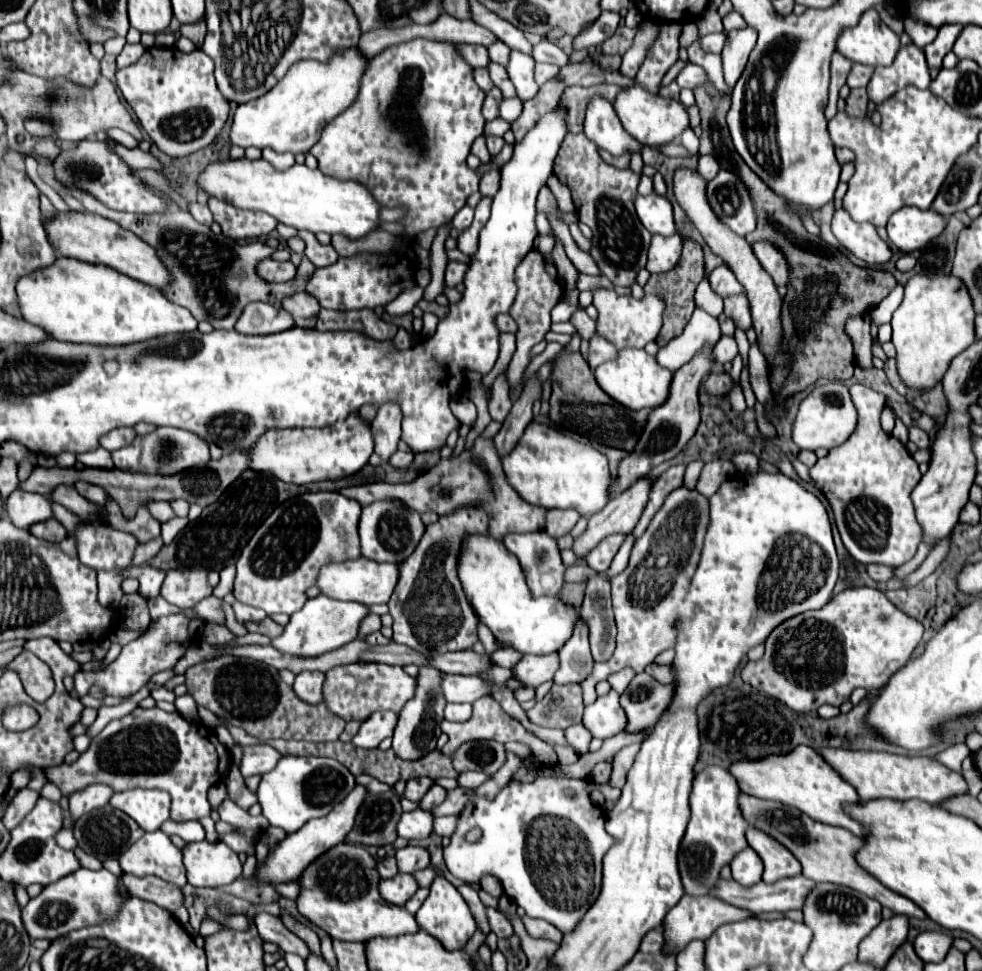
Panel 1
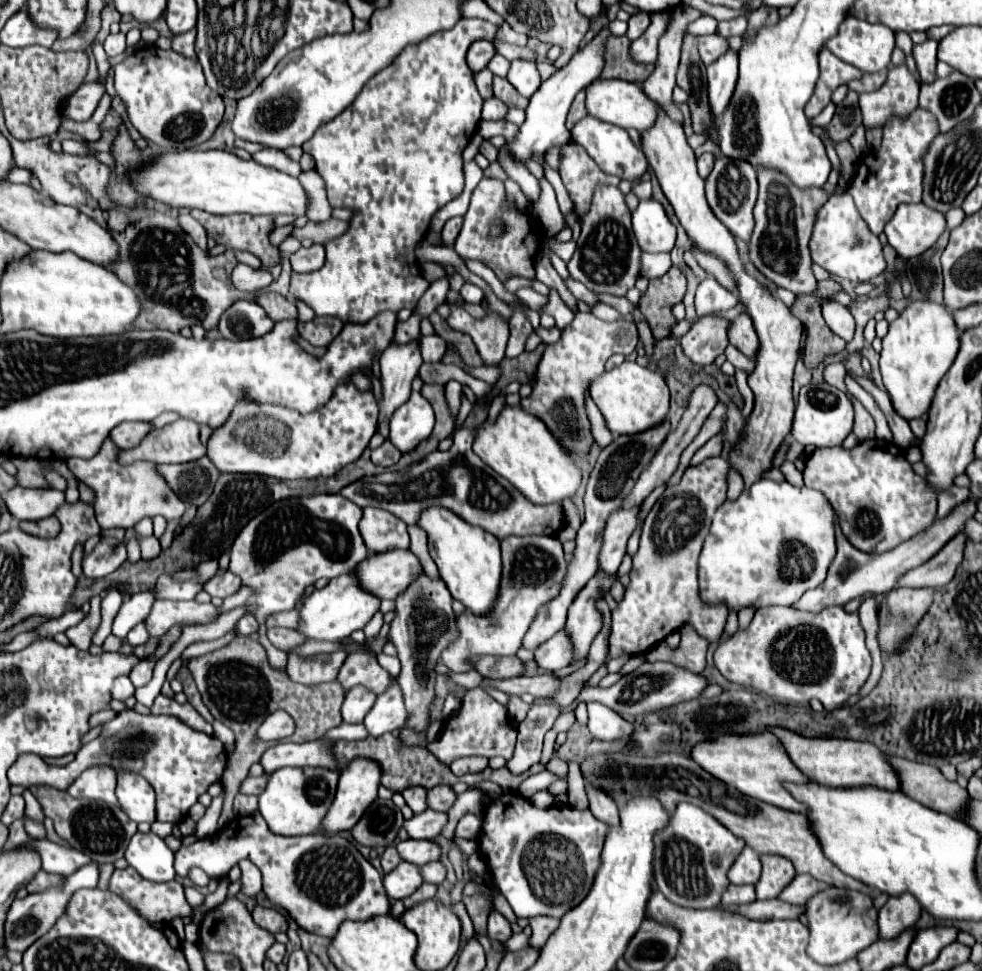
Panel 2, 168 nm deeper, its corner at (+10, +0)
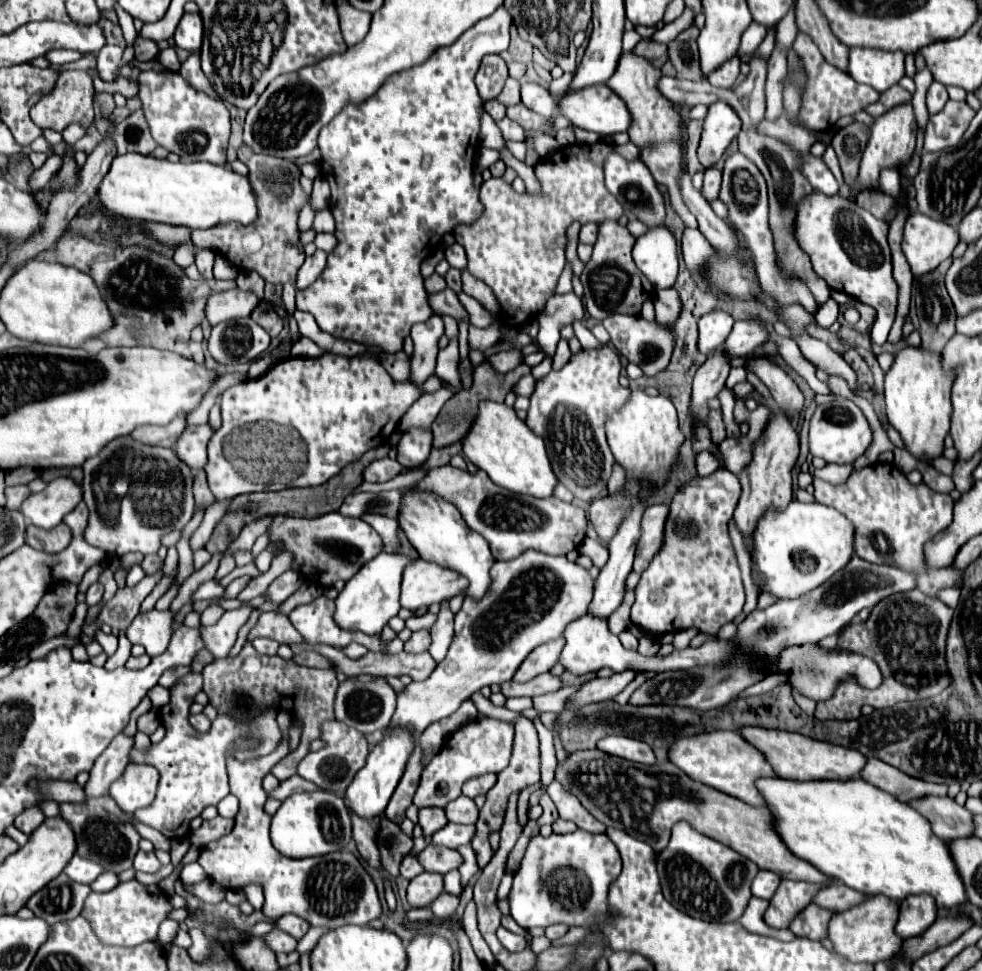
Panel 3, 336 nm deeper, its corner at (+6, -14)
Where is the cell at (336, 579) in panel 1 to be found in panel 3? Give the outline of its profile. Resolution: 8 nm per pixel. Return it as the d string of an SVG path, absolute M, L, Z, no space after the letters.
M416 560L404 570L402 578L402 608L414 610L442 600L450 600L466 590L466 578L438 564Z

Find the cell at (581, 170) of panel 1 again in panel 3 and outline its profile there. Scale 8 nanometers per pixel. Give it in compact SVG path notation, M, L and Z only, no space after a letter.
M602 222L598 240L594 244L594 254L590 262L586 264L580 280L584 284L584 304L590 316L604 320L610 314L640 314L642 302L654 296L654 286L638 272L634 260L632 260L632 248L634 248L634 236L620 226L618 222Z

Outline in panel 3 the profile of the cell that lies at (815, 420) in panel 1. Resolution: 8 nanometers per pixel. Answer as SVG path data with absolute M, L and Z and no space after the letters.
M838 398L832 404L822 404L816 408L810 422L810 454L824 458L826 462L850 464L862 456L872 444L872 428L864 412L846 398Z

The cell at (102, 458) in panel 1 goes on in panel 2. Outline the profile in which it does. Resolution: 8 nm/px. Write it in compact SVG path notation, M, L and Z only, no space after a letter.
M106 438L102 450L94 458L66 460L70 472L96 492L94 512L102 528L132 528L142 518L152 518L156 514L164 516L166 520L180 518L184 514L186 510L184 502L166 486L162 476L156 472L156 464L136 462L132 466L120 466L116 462L116 452L118 448L112 444L110 438Z

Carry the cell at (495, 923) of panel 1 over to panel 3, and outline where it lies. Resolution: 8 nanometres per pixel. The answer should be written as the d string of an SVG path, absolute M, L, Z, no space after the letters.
M504 926L498 928L498 940L500 940L500 944L502 944L506 950L510 950L510 952L520 952L520 950L526 948L524 936L518 936L518 934L510 932L510 930L506 930Z

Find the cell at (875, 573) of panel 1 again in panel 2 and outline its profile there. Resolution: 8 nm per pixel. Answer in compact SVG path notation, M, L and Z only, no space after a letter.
M956 534L952 540L948 540L944 544L944 548L938 554L934 554L934 558L908 570L906 574L902 574L896 582L896 586L906 586L906 588L944 586L946 582L950 582L950 578L956 572L956 566L962 560L964 542L966 542L966 536Z

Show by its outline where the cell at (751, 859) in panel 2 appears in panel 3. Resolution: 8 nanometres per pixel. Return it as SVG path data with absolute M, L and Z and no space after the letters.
M760 870L758 876L752 882L752 896L770 900L774 896L774 892L776 892L776 888L778 888L780 882L782 882L780 874L770 872L770 870Z

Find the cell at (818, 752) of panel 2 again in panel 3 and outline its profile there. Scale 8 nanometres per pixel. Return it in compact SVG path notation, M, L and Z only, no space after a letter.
M744 726L738 732L750 744L754 744L754 748L758 748L766 756L766 762L772 764L776 776L780 776L780 778L788 778L788 780L848 780L848 778L856 778L858 770L862 770L862 766L866 764L866 758L860 752L854 752L850 748L836 746L836 744L826 744L826 742L820 742L820 740L796 734L796 732L766 730L766 728L758 728L758 726Z

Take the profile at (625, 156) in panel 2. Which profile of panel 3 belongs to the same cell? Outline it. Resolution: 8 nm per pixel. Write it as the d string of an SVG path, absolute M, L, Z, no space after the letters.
M610 154L604 164L606 172L606 188L610 194L616 196L616 200L624 206L624 210L630 210L636 214L640 222L644 222L648 228L662 226L666 218L666 208L664 208L664 198L656 186L656 180L652 178L648 166L642 160L624 160L618 154Z

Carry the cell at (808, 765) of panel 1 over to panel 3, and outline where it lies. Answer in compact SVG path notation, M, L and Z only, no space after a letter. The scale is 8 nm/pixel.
M714 730L698 736L686 736L686 740L678 740L678 744L670 748L670 762L682 768L682 772L686 772L692 780L700 780L702 784L740 798L746 804L766 806L754 782L762 776L774 776L774 770L770 768L770 764L766 764L766 758L738 732Z

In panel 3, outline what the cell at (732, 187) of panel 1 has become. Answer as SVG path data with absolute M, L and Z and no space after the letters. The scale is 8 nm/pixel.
M734 152L732 156L728 156L724 164L720 200L728 204L728 222L734 224L748 240L748 248L754 254L754 262L758 268L758 278L760 278L762 288L766 288L766 292L774 292L774 296L778 296L778 300L786 300L786 304L794 304L794 300L798 300L798 304L802 304L802 308L806 308L806 312L812 312L814 316L818 312L818 302L814 300L814 296L810 296L810 290L806 288L806 284L802 284L800 280L794 280L794 276L784 276L782 268L778 268L774 260L774 238L768 226L766 180L762 172L756 168L756 164L740 152Z

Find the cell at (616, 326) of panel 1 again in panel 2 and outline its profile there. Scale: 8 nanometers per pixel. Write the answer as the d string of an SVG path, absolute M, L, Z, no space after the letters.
M578 312L574 322L562 330L562 338L546 348L538 364L532 394L528 398L522 398L522 408L532 416L540 418L566 450L588 452L594 438L584 412L584 390L596 376L604 372L604 362L612 354L630 356L636 350L636 344L638 330L634 322L628 322L624 318L606 322L592 314Z

